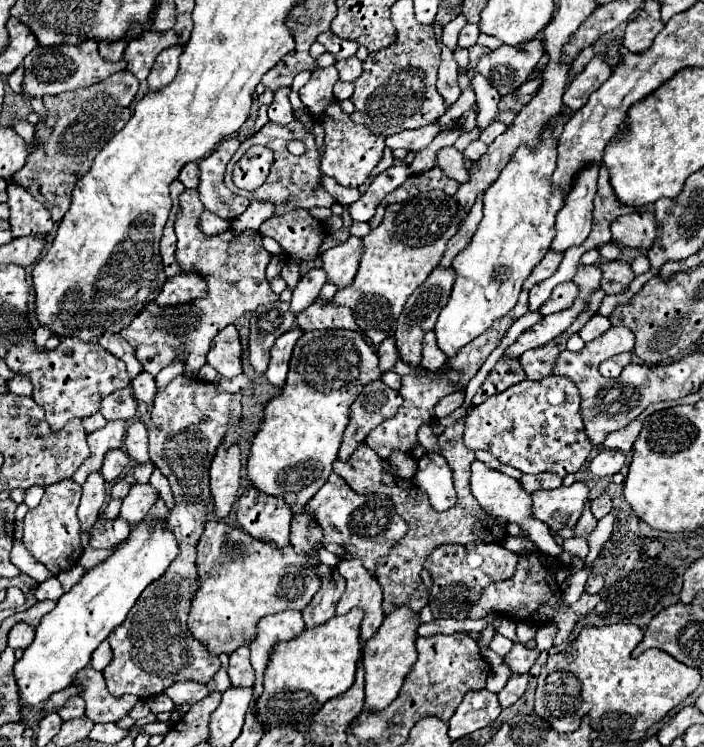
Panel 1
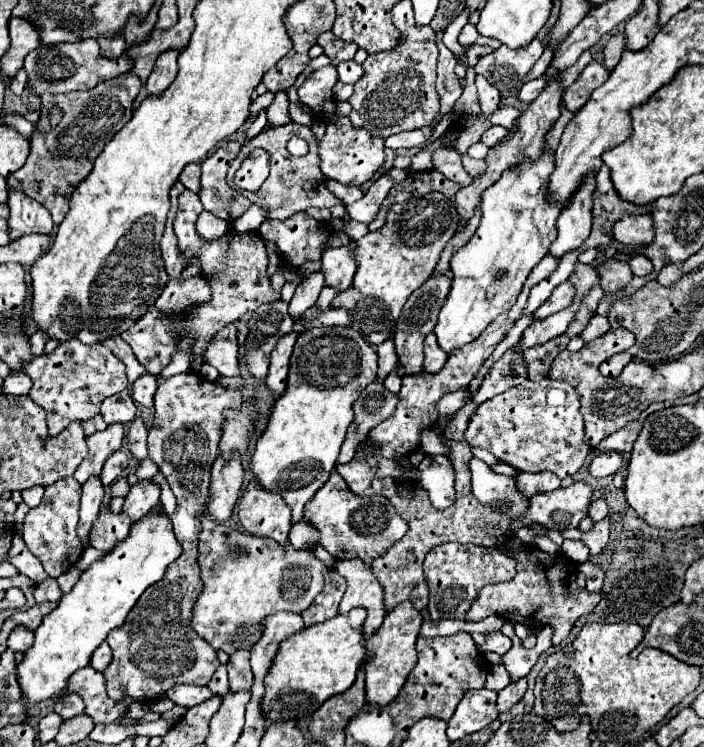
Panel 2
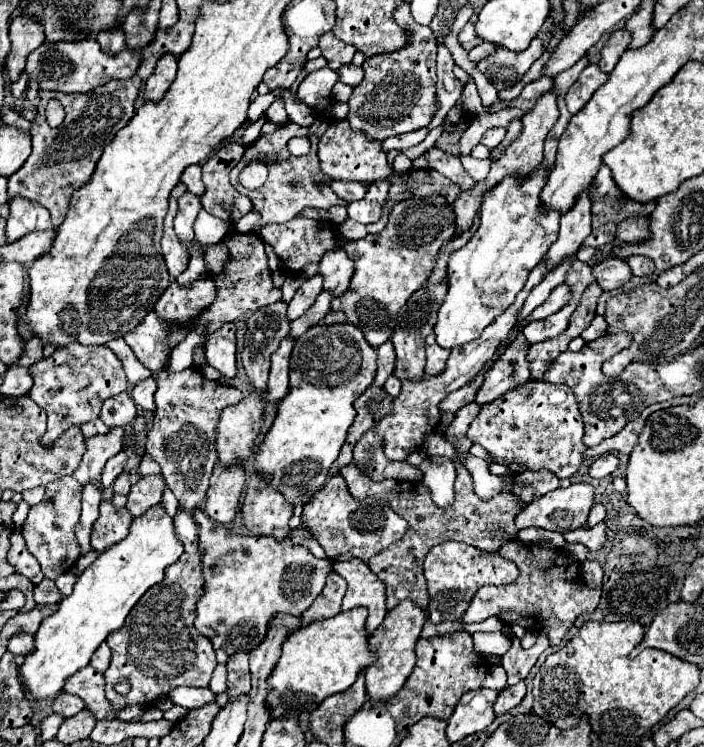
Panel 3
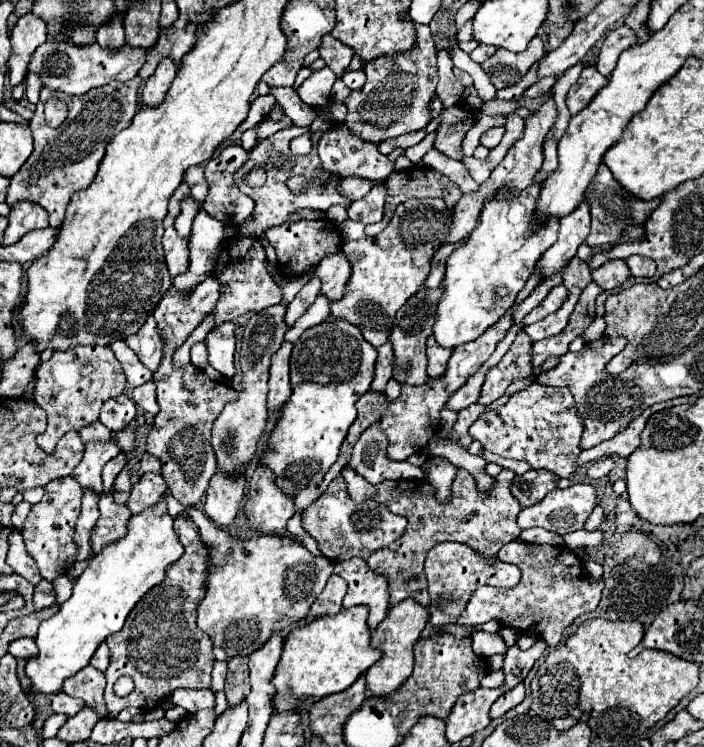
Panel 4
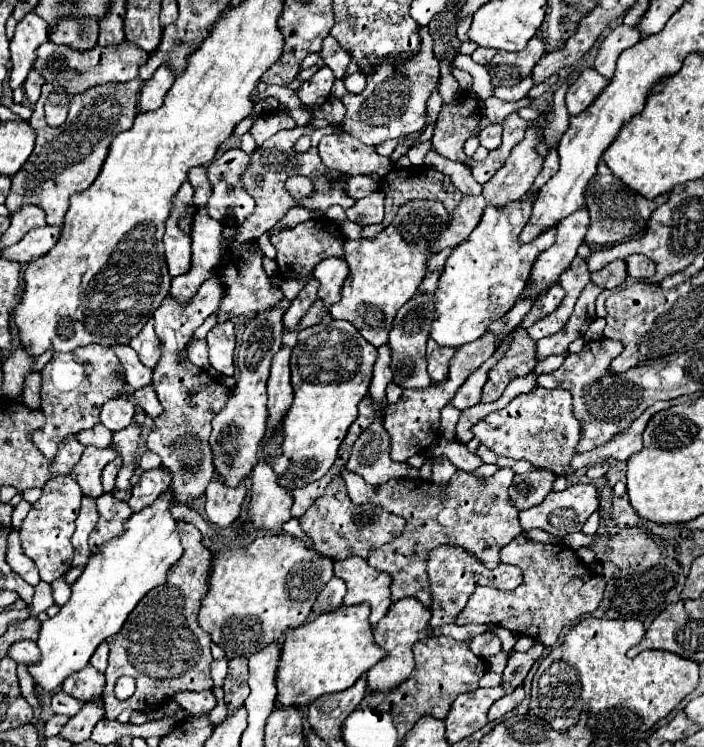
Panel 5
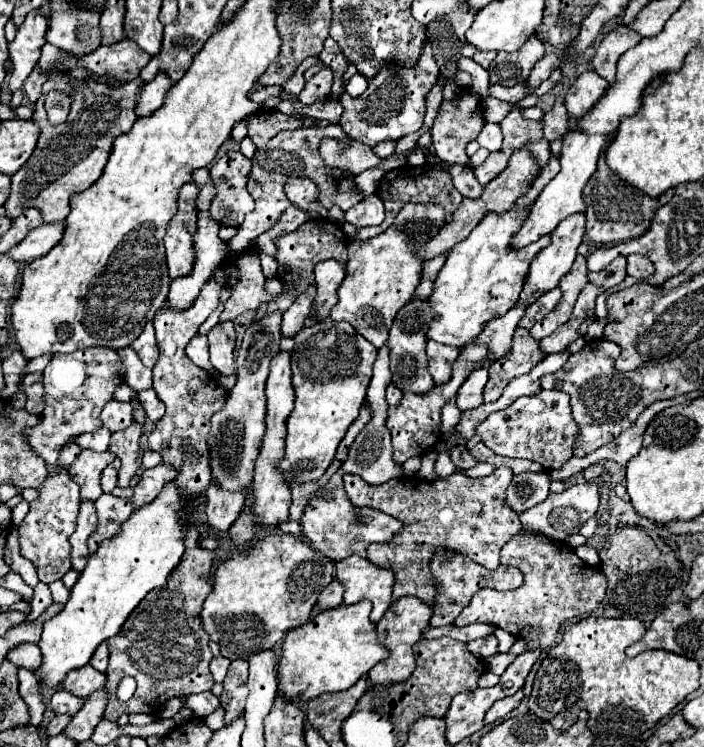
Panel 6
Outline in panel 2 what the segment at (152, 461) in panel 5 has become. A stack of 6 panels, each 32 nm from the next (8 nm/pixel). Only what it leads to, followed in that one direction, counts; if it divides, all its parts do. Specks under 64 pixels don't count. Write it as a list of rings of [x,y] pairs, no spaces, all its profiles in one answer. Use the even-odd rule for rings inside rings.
[[[150,458],[142,460],[142,462],[138,464],[138,468],[136,468],[136,476],[138,476],[138,480],[152,478],[156,472],[158,472],[158,466],[156,466],[156,464],[154,464]]]

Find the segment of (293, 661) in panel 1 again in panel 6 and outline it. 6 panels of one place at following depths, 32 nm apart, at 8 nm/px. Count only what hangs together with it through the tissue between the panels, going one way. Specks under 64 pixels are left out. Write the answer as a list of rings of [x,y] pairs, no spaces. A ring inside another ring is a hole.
[[[368,600],[352,606],[338,606],[324,610],[306,622],[302,628],[286,632],[278,664],[278,694],[284,702],[298,702],[302,708],[308,700],[324,692],[342,692],[356,684],[374,664],[388,658],[388,650],[376,640],[374,624],[370,622]]]

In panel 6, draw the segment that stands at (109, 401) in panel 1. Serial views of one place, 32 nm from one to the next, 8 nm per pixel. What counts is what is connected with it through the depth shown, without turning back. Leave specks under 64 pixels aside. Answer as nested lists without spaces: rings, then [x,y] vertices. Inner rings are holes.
[[[110,400],[104,406],[100,420],[110,432],[118,432],[118,430],[128,428],[132,424],[132,402]]]

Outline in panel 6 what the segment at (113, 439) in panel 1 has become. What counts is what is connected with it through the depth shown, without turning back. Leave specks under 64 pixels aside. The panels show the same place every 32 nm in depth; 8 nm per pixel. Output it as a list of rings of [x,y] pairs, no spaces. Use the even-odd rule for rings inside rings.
[[[82,450],[80,458],[72,464],[68,472],[80,486],[80,496],[86,500],[96,500],[102,496],[102,488],[100,488],[100,474],[102,470],[114,460],[116,456],[108,450],[104,452],[96,452],[96,450]]]

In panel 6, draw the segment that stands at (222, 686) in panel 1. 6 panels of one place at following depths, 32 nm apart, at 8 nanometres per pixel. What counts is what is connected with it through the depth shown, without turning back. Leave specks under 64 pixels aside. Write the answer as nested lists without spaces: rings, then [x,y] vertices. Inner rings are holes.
[[[222,656],[212,660],[210,672],[212,672],[212,676],[214,676],[214,682],[222,682],[222,680],[224,680],[226,670],[228,670],[228,664],[230,664],[230,660],[226,660],[226,658],[222,658]]]

